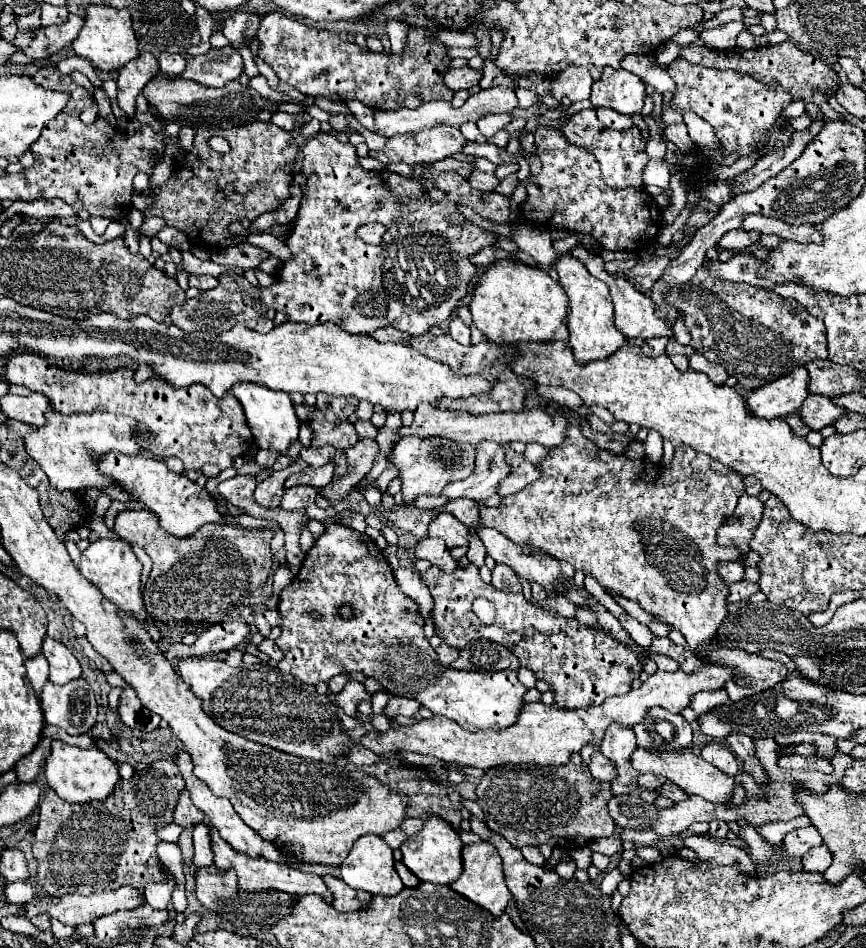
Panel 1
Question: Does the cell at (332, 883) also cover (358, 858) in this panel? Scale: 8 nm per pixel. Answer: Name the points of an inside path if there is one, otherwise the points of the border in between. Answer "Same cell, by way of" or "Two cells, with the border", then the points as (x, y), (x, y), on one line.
Two cells, with the border (341, 877), (350, 888), (373, 895)

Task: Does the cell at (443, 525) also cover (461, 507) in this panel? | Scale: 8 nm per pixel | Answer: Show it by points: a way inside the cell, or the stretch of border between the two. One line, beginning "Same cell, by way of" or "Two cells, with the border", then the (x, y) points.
Two cells, with the border (433, 517), (438, 517), (438, 514), (441, 513), (450, 513), (454, 518), (457, 518), (469, 527)

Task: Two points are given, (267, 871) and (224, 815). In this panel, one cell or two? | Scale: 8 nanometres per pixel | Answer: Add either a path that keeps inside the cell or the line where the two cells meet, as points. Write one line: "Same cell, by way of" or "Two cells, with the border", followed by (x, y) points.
Two cells, with the border (211, 827), (214, 827), (217, 833), (228, 842), (232, 850), (240, 854), (247, 854), (252, 858), (260, 857), (265, 858), (267, 861), (287, 865)

